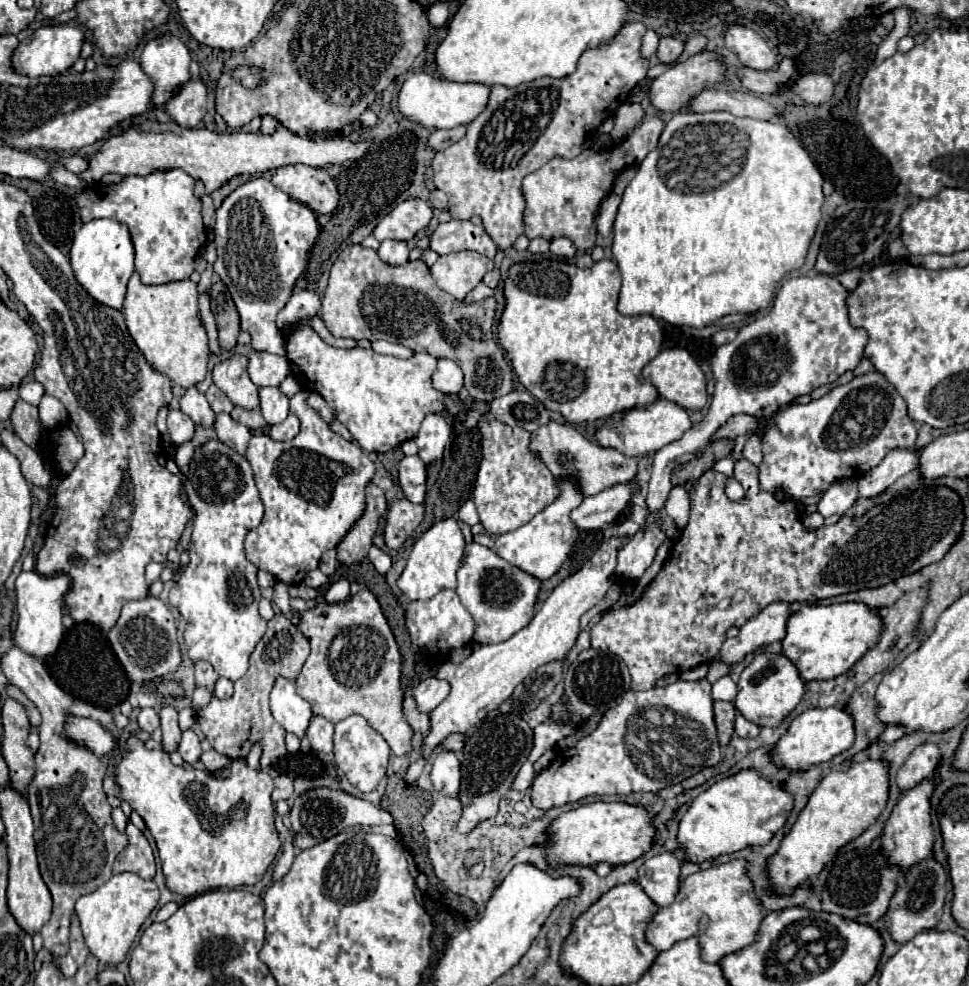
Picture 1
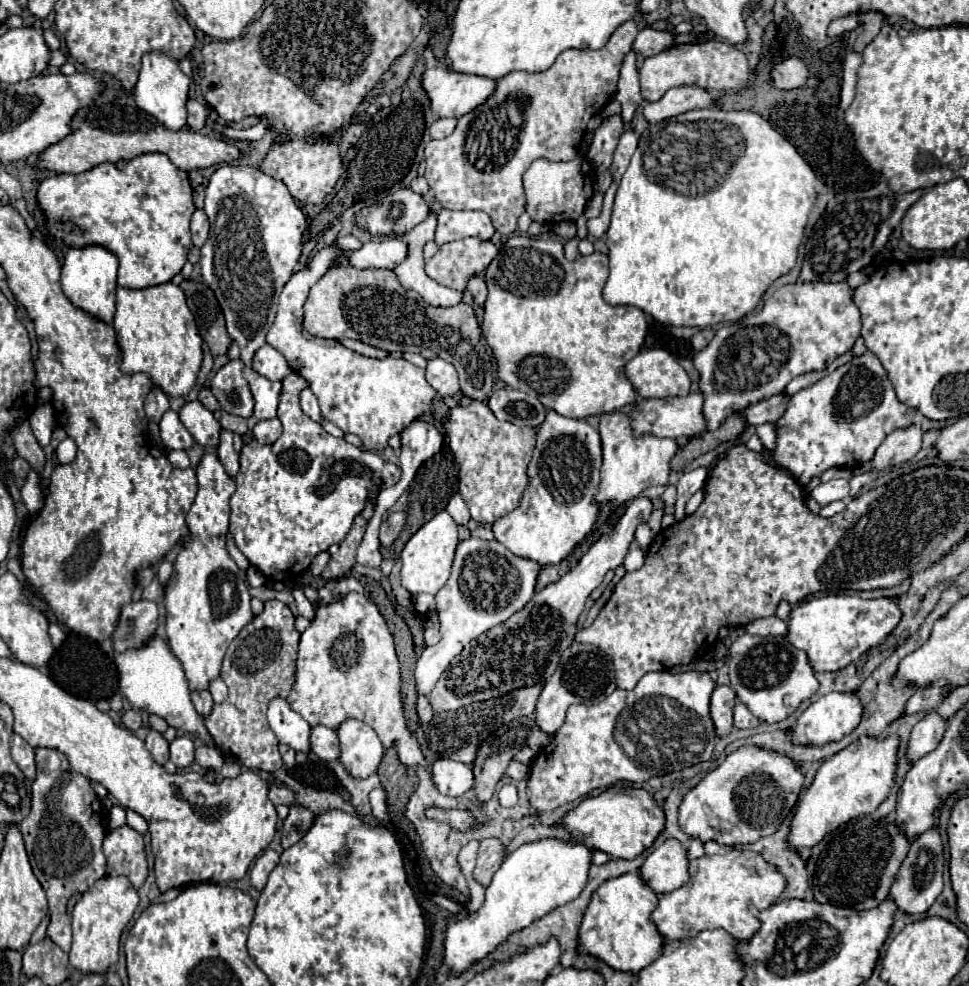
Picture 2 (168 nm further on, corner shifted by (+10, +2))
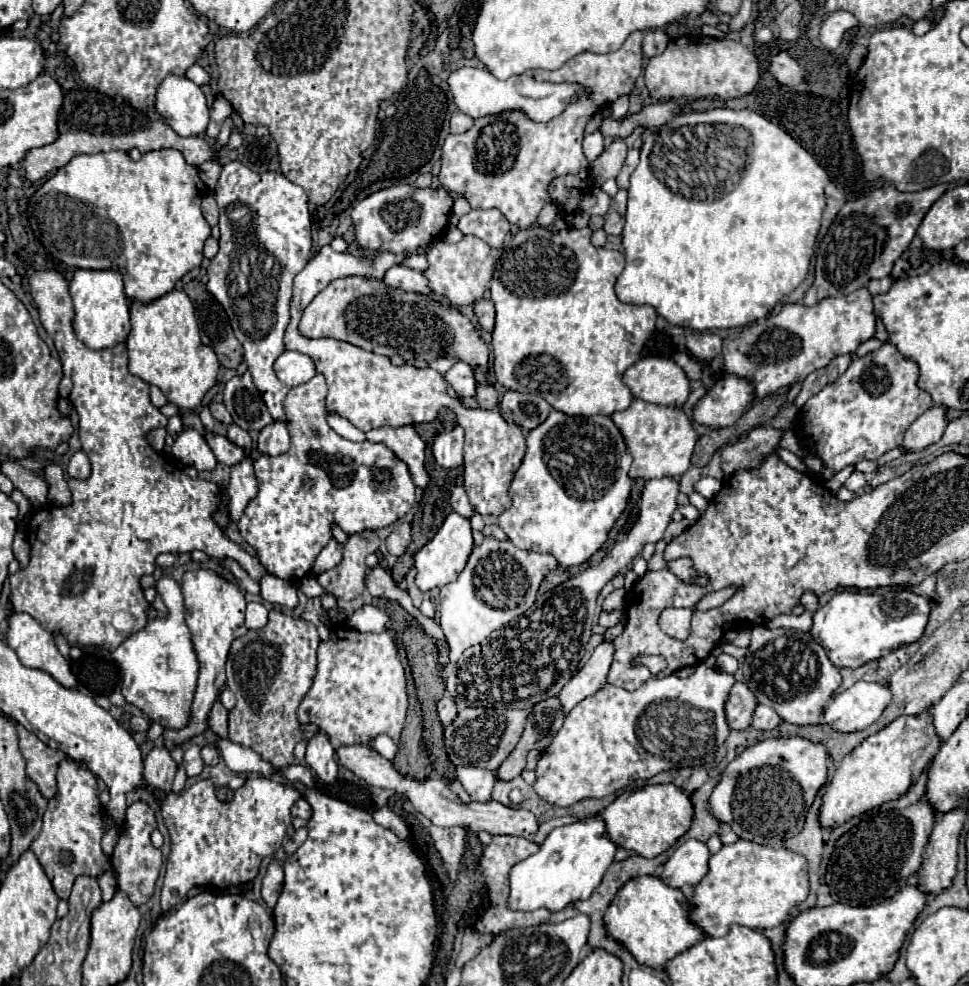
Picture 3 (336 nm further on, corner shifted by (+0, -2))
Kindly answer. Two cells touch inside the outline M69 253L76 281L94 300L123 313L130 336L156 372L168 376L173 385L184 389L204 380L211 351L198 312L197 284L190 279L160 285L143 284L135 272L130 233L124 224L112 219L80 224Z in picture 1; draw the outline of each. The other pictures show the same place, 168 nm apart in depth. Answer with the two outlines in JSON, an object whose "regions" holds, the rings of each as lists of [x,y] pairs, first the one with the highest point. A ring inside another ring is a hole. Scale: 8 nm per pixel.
{"regions":[[[[95,219],[80,224],[69,253],[72,271],[82,289],[100,304],[123,310],[128,281],[135,271],[134,246],[126,226],[112,219]]],[[[134,271],[123,302],[126,326],[134,343],[156,372],[170,378],[173,385],[188,389],[206,377],[211,354],[206,329],[200,319],[199,292],[192,280],[160,285],[146,285]]]]}

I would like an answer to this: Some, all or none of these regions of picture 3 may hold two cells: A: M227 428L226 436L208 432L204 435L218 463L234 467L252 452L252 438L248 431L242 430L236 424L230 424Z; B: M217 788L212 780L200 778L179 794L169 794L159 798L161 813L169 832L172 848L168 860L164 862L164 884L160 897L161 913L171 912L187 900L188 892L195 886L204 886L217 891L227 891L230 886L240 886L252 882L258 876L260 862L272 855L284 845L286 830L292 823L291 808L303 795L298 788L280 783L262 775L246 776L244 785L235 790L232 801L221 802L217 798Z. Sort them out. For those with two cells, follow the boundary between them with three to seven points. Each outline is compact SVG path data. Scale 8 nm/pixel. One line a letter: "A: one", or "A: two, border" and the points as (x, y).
A: two, border (225, 437), (236, 444), (247, 454)
B: one

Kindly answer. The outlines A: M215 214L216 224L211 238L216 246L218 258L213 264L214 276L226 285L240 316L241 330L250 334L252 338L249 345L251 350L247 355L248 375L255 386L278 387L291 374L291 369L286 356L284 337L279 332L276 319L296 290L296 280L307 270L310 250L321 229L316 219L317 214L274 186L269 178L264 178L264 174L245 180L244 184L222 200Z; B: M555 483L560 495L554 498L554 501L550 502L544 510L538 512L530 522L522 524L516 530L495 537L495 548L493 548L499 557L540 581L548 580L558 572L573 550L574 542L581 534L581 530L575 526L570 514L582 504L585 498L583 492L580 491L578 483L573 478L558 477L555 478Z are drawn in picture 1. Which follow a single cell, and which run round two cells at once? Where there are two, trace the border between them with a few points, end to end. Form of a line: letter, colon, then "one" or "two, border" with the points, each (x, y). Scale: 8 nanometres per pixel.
A: two, border (251, 349), (256, 351), (265, 350), (285, 356)
B: one

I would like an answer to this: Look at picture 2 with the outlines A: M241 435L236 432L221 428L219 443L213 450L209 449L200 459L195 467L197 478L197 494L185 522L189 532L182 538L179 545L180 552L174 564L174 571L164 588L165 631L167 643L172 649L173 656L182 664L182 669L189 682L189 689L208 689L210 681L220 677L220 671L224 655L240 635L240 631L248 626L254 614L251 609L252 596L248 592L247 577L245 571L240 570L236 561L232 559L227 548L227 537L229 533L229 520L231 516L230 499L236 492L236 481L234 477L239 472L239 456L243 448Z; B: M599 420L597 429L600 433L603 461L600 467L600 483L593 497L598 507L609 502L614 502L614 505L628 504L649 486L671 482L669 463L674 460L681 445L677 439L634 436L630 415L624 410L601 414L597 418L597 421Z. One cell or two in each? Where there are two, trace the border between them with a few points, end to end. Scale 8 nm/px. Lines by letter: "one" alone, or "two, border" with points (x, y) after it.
A: two, border (213, 449), (223, 469), (233, 477)
B: one

